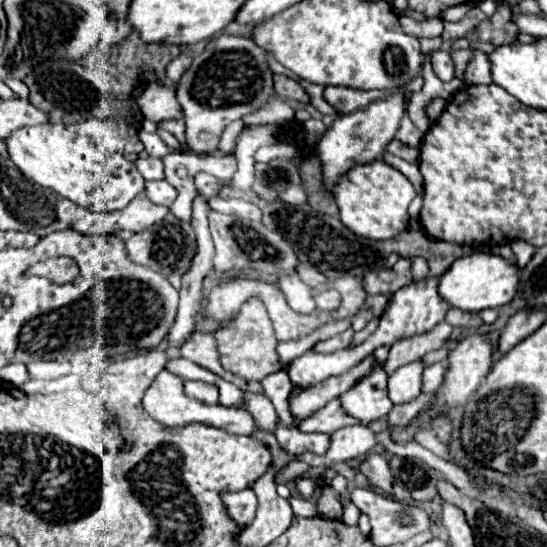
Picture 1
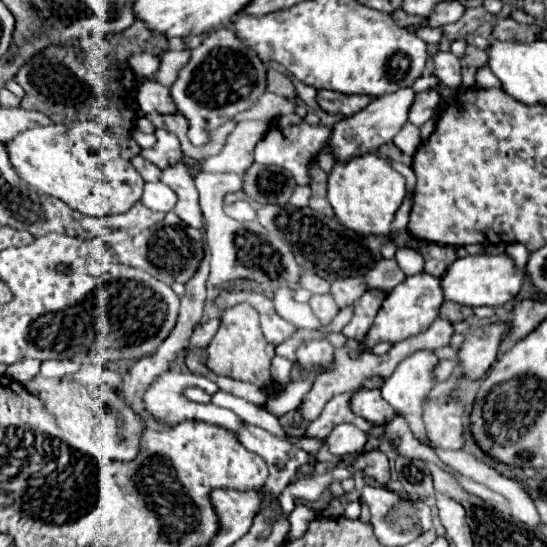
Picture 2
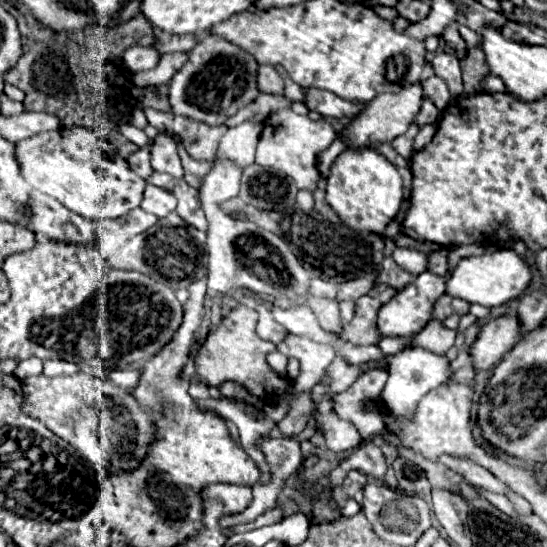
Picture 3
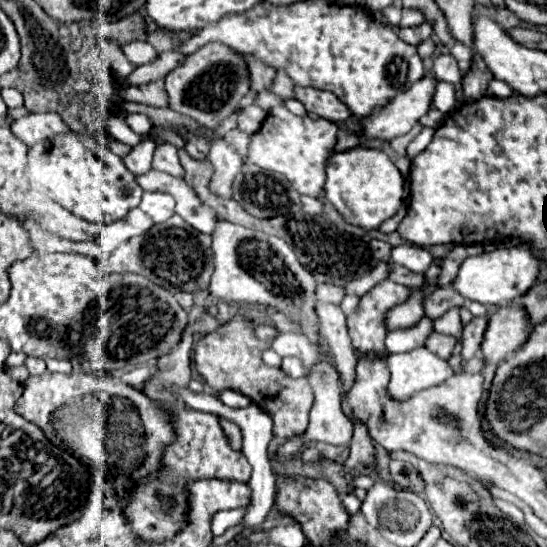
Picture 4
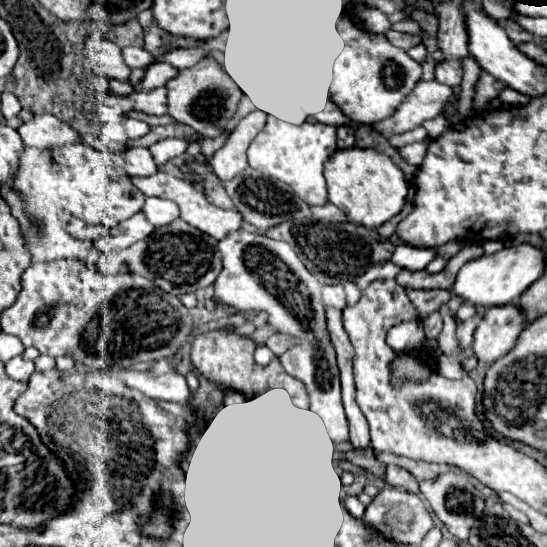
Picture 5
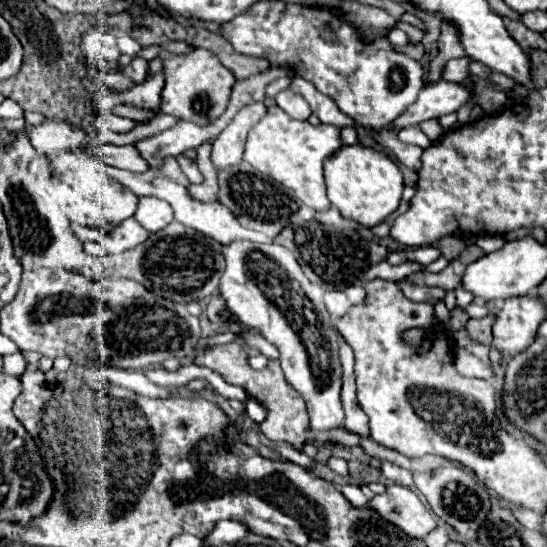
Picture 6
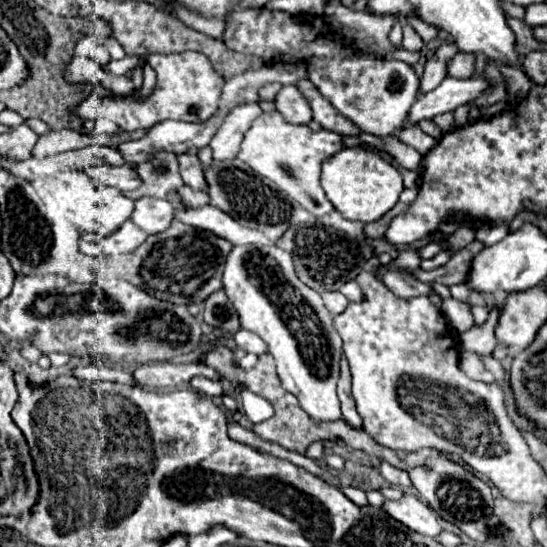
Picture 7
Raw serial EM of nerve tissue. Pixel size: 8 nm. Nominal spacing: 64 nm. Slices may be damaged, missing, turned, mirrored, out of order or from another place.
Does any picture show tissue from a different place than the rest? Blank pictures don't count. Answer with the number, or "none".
none

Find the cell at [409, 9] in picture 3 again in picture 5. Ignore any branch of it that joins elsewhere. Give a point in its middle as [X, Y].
[411, 28]

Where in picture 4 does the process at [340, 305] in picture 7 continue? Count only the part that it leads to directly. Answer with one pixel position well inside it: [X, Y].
[334, 295]

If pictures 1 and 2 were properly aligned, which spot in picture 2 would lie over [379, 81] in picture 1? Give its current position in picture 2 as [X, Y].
[380, 83]

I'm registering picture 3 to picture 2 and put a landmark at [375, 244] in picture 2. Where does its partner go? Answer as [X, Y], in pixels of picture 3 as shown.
[375, 244]

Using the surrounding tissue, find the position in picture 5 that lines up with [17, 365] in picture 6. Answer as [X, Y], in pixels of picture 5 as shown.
[21, 364]

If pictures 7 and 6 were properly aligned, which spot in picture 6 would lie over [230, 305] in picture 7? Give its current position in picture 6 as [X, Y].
[232, 308]

